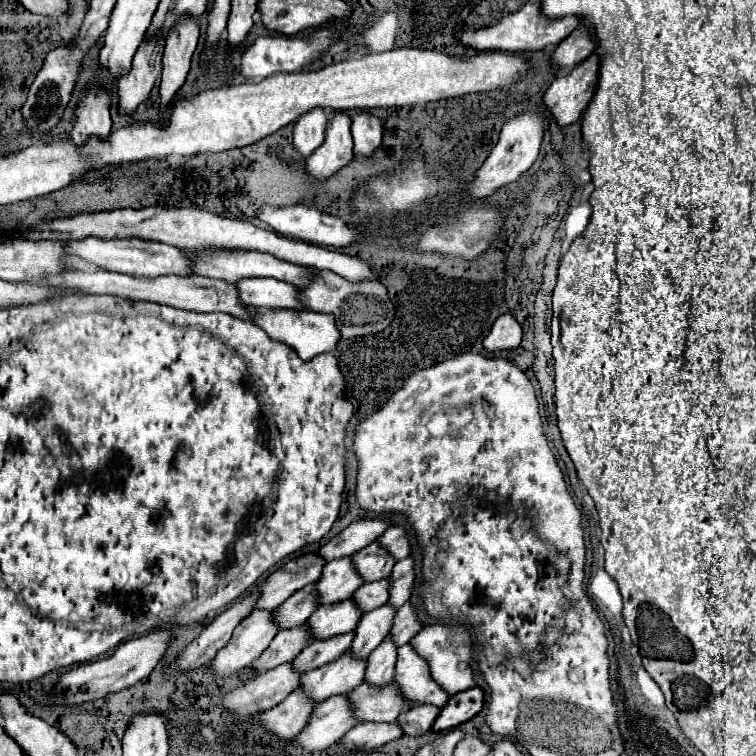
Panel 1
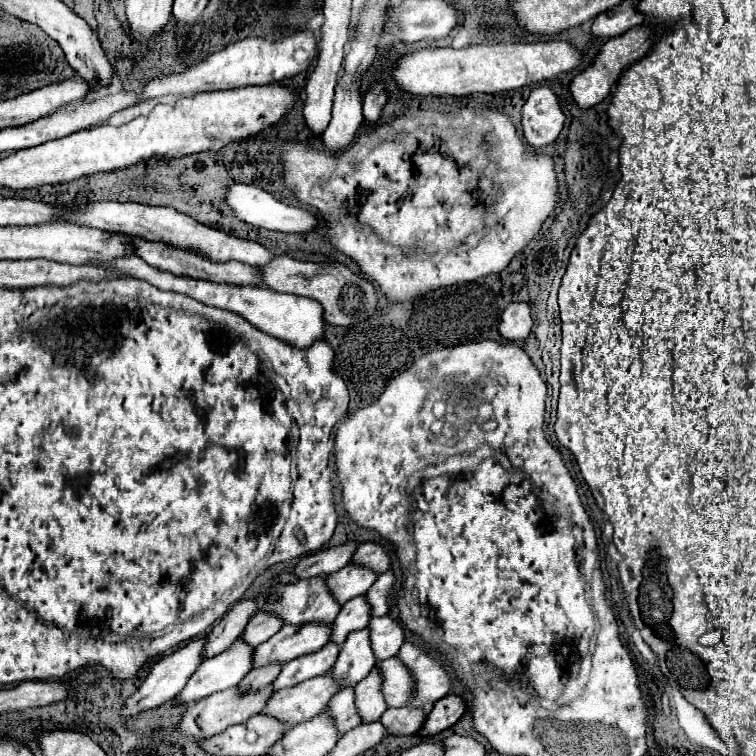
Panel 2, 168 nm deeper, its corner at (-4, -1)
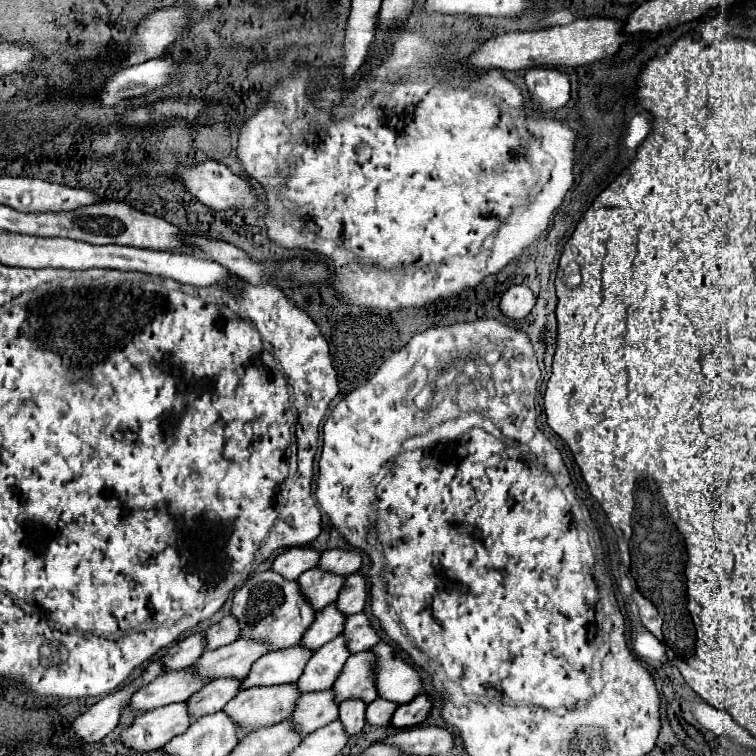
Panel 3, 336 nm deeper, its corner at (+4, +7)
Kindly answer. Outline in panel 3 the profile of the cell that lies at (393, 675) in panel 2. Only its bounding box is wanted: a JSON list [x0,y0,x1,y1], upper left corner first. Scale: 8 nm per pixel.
[334,652,378,702]

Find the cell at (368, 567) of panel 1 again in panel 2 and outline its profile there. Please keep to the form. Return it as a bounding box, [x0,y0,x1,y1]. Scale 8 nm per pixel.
[326,564,376,604]

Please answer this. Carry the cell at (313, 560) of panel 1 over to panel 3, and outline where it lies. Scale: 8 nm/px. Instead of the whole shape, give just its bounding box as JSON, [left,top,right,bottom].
[162,632,208,670]

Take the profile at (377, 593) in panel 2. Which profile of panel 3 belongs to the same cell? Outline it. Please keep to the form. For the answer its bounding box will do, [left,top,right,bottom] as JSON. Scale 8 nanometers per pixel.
[336,572,368,616]

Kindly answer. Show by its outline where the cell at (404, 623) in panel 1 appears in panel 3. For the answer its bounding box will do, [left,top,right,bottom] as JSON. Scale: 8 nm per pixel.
[344,612,380,654]

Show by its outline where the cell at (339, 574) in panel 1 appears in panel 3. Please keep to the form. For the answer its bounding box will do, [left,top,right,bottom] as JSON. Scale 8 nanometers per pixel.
[232,570,316,650]

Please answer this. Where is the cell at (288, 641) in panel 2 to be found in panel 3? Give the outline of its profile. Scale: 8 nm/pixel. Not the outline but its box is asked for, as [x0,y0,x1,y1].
[196,640,270,680]

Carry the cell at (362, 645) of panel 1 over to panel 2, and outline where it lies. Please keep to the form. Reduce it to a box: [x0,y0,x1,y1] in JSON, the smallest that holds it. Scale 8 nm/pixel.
[330,628,376,688]

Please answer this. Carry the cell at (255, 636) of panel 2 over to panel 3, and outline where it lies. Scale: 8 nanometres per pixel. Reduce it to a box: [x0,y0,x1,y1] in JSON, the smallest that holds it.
[206,616,240,648]

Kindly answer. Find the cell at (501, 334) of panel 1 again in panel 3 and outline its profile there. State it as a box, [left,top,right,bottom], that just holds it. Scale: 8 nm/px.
[500,286,534,320]

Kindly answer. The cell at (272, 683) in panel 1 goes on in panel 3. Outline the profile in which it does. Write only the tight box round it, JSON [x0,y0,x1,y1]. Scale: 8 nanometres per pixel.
[122,702,192,752]

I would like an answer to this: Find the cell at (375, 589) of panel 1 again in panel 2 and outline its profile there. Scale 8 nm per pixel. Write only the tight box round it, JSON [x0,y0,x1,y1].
[330,596,370,646]

